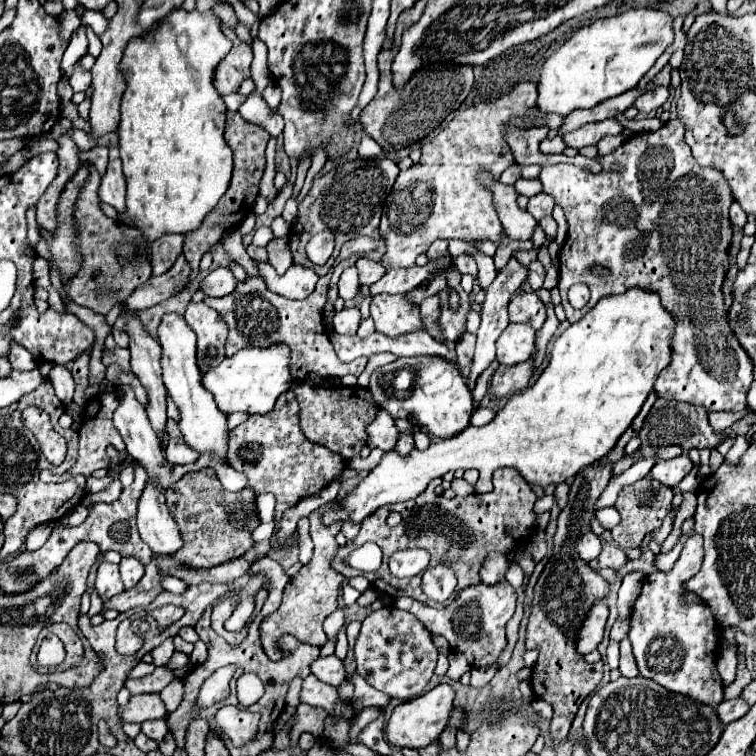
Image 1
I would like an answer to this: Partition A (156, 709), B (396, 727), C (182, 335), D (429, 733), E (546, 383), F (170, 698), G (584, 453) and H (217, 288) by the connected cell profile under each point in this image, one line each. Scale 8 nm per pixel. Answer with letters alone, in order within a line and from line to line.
A
B D
C
E G
F
H

